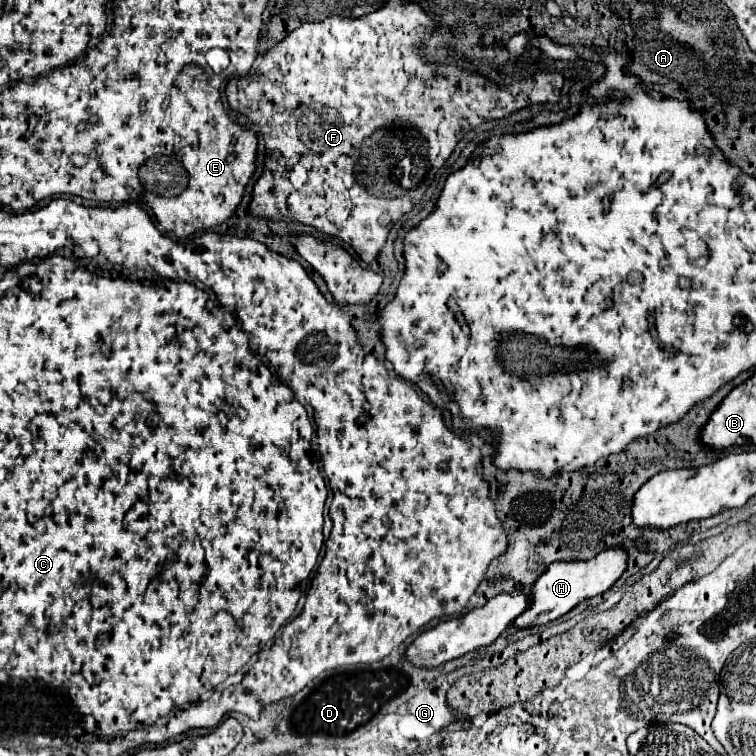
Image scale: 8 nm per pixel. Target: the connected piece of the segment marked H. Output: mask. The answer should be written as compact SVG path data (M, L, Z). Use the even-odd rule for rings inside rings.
M609 547L601 553L597 553L593 559L587 561L557 561L553 563L533 585L531 593L531 605L529 609L515 619L517 627L533 627L533 625L545 625L555 621L557 617L571 611L579 601L595 597L599 593L605 593L627 569L627 551L621 547Z

